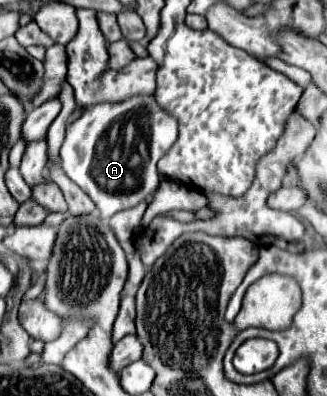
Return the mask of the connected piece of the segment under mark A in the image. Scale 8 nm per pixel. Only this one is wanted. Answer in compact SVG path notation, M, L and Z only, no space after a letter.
M153 95L131 97L121 103L101 103L87 109L67 127L67 137L61 147L61 163L67 177L71 177L97 205L103 219L131 209L153 195L161 183L157 161L171 149L177 139L177 119L167 115L153 99Z

